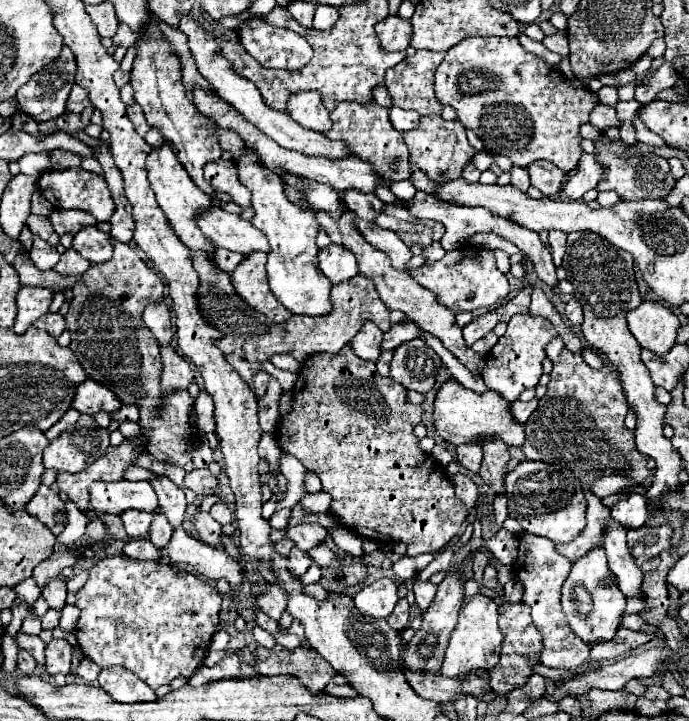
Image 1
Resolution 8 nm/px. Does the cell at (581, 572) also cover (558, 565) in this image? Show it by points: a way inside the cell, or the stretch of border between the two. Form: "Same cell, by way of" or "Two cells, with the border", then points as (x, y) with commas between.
Two cells, with the border (572, 563), (569, 577), (565, 580), (562, 587), (560, 603), (568, 620), (568, 627), (571, 627), (571, 630), (584, 643), (590, 645)

